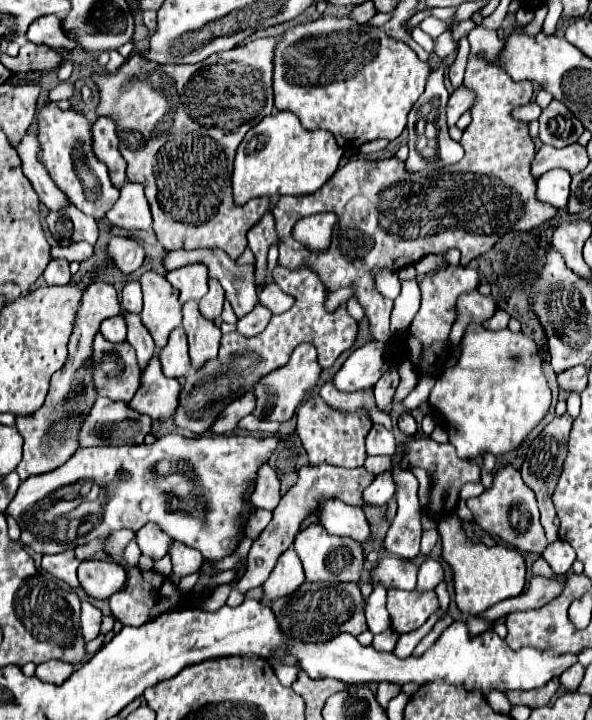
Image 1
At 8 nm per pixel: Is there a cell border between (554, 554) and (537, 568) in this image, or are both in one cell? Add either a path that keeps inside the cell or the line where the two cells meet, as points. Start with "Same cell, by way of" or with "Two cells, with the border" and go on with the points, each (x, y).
Two cells, with the border (542, 555), (542, 558), (544, 558), (544, 560), (548, 562), (550, 568), (552, 568), (552, 570), (561, 577)

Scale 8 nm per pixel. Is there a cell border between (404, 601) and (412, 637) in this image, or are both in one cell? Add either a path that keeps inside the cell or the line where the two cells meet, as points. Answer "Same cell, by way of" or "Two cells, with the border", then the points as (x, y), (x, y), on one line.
Two cells, with the border (399, 635), (413, 632), (423, 627), (440, 609)

